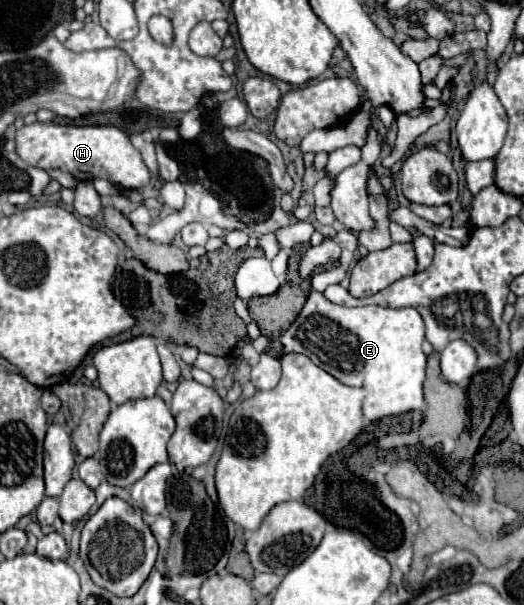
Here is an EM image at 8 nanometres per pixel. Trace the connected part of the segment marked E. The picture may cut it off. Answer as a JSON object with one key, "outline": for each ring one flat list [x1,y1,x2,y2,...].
{"outline":[[313,290,295,318,295,322,281,334,283,354,299,352,307,354,317,366,339,378,343,384,349,386,361,386,367,390,365,396,365,418,377,420,383,416,397,416,409,410,423,410,423,380,425,380,425,364,427,356,421,350,421,344,425,340,425,326,421,314,407,306,407,308,385,308,385,306,363,306,363,308,347,308,337,306,331,300,323,298,323,292]]}

